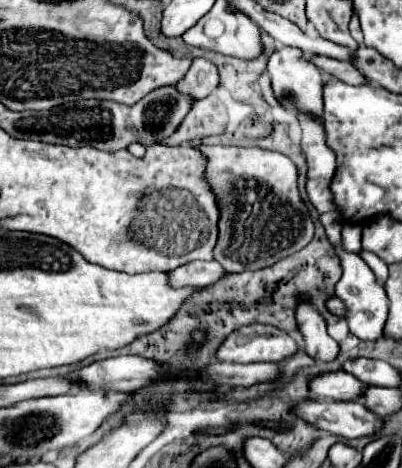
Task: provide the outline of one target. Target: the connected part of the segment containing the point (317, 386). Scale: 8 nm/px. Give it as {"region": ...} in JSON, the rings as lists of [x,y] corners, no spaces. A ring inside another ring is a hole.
{"region":[[[332,371],[332,373],[320,373],[316,377],[310,377],[308,391],[310,395],[318,399],[332,399],[332,401],[352,401],[362,395],[364,385],[350,373],[344,371]]]}

